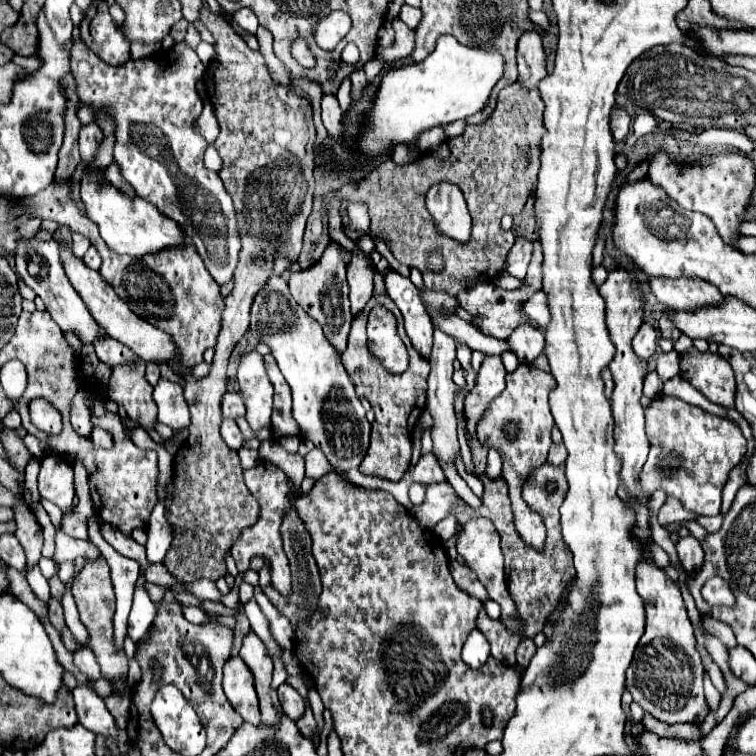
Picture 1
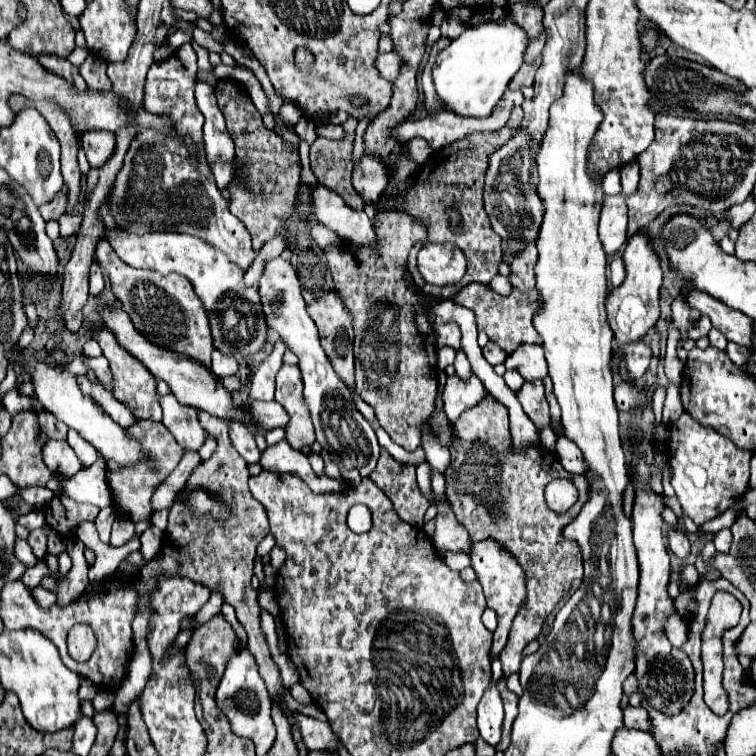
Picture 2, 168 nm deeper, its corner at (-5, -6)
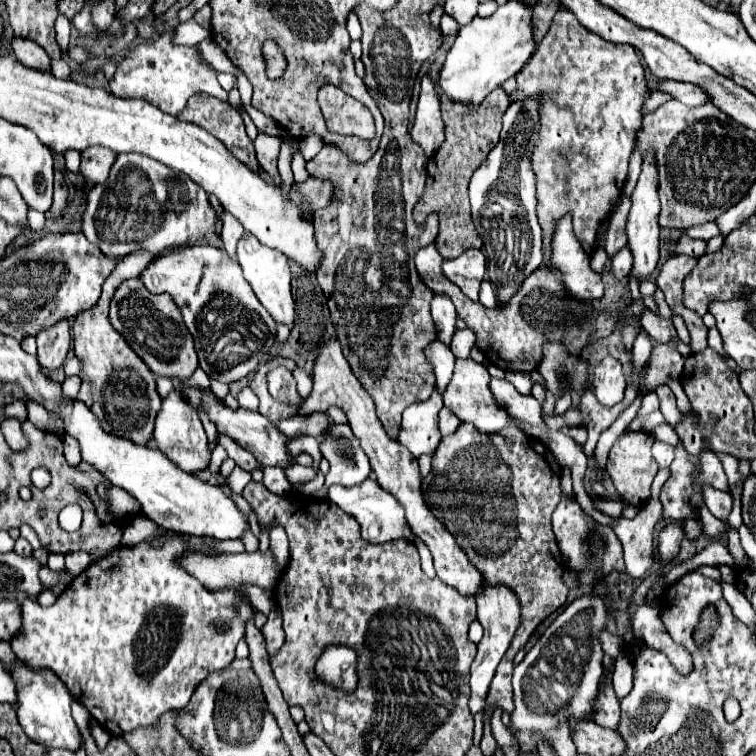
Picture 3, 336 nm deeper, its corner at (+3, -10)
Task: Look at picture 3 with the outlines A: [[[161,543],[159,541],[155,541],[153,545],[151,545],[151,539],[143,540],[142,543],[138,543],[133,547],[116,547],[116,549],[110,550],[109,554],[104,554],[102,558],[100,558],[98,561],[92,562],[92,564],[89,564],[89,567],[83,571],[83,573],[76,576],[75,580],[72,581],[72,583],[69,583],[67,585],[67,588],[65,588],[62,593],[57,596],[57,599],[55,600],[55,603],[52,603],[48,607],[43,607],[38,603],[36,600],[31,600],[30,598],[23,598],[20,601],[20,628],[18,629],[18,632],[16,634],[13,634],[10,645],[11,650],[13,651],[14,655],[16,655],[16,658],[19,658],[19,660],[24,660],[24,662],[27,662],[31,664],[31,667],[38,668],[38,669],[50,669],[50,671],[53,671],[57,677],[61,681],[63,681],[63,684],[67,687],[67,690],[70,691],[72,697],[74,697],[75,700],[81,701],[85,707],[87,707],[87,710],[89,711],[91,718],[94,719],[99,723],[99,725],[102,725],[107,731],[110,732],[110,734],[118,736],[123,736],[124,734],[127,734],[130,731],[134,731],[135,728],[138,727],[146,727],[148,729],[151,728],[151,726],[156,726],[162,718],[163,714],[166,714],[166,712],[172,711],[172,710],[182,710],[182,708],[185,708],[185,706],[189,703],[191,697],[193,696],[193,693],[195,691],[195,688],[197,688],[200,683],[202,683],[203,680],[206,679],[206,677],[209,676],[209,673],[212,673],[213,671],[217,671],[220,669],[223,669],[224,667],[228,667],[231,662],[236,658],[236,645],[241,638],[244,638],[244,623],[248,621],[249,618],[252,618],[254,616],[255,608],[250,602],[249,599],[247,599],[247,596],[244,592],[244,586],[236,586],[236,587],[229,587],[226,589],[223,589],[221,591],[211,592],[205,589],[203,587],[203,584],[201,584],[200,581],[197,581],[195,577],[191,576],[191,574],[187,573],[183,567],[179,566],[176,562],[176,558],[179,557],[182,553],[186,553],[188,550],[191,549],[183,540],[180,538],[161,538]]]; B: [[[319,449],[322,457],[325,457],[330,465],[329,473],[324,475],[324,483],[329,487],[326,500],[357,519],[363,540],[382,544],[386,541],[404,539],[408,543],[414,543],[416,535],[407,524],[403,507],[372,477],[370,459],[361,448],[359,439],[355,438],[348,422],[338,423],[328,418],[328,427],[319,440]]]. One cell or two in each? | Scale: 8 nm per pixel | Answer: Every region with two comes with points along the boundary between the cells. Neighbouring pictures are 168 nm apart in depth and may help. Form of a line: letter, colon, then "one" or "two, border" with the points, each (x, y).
A: one
B: two, border (371, 477), (365, 478), (355, 486), (342, 486), (338, 483), (328, 486)

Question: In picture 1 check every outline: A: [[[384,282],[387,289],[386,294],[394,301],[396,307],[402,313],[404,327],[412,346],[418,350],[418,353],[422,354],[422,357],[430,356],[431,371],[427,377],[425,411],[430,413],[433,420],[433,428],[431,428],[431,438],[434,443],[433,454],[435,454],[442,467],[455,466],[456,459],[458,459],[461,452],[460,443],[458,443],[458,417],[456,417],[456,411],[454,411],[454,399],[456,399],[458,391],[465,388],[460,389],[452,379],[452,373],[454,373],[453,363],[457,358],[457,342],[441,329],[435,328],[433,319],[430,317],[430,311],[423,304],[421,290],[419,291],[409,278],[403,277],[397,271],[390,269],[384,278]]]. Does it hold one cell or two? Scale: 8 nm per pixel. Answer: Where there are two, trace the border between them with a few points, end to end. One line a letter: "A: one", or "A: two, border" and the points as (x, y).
A: two, border (434, 327), (432, 341), (430, 355)

